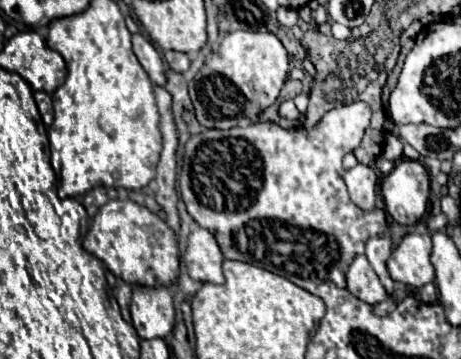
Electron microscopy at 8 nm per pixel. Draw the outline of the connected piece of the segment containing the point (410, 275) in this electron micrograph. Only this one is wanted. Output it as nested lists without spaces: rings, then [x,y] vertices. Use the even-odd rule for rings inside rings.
[[[409,233],[403,237],[403,241],[397,245],[397,249],[391,253],[391,259],[387,261],[389,273],[395,281],[401,281],[411,287],[423,287],[425,283],[431,283],[435,279],[435,269],[429,261],[431,255],[431,237]]]

